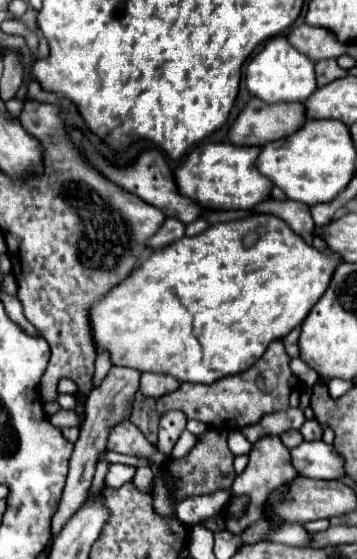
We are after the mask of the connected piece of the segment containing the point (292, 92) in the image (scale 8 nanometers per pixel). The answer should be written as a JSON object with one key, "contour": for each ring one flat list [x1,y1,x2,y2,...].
{"contour":[[285,35,271,37,263,49,249,61,245,69,245,83,247,89,263,99,265,103,279,103,279,101,305,101,317,87,315,83,315,63,307,57,301,55]]}

